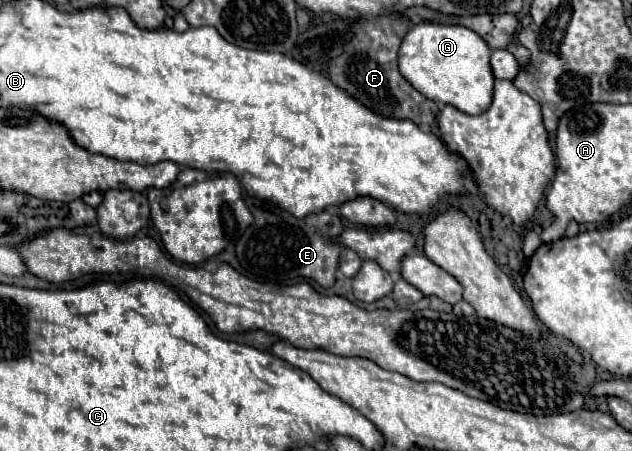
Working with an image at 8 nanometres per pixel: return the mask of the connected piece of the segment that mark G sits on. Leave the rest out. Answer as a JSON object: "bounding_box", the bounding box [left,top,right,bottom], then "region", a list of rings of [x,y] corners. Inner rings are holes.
{"bounding_box":[398,22,494,114],"region":[[[420,22],[408,30],[408,34],[402,40],[400,52],[398,52],[398,64],[402,70],[402,76],[426,98],[442,104],[450,104],[458,108],[464,114],[482,114],[488,110],[492,102],[492,90],[494,90],[494,74],[490,66],[490,48],[474,30],[466,30],[466,26],[444,26],[444,24],[432,24],[432,22]]]}

